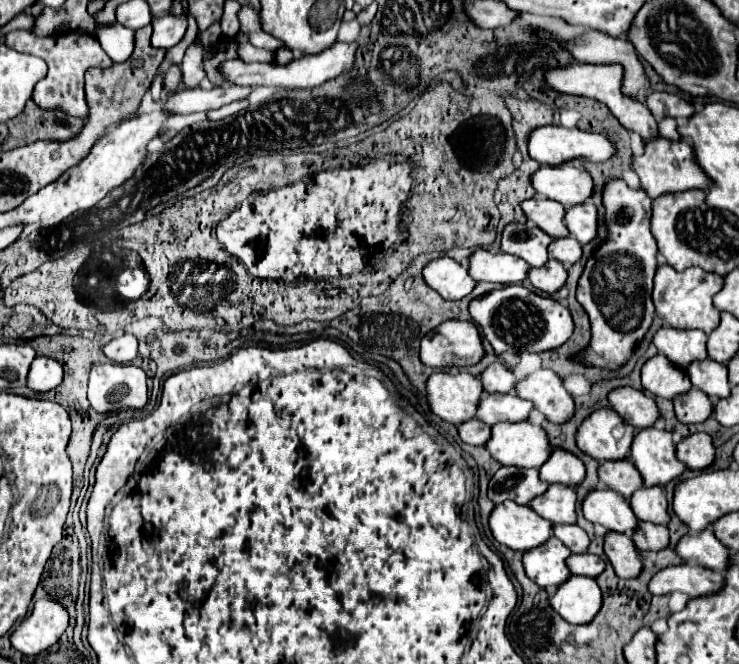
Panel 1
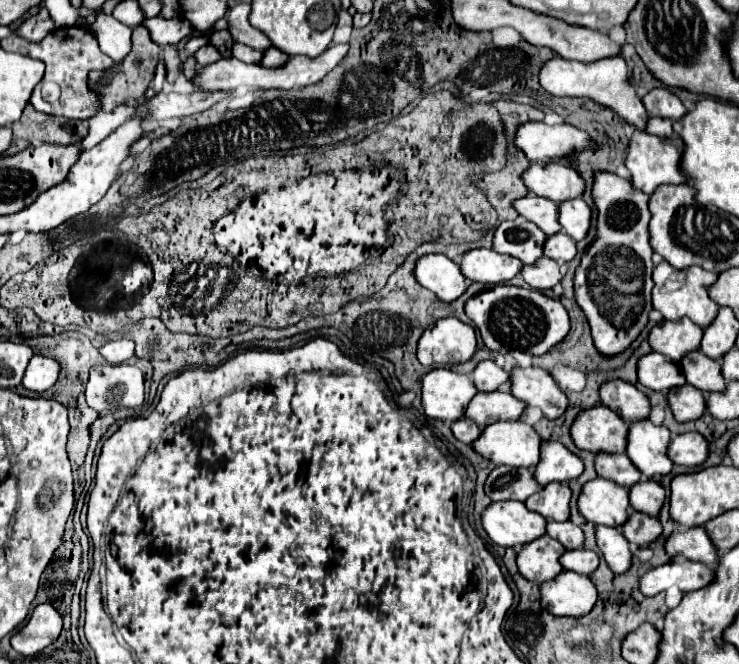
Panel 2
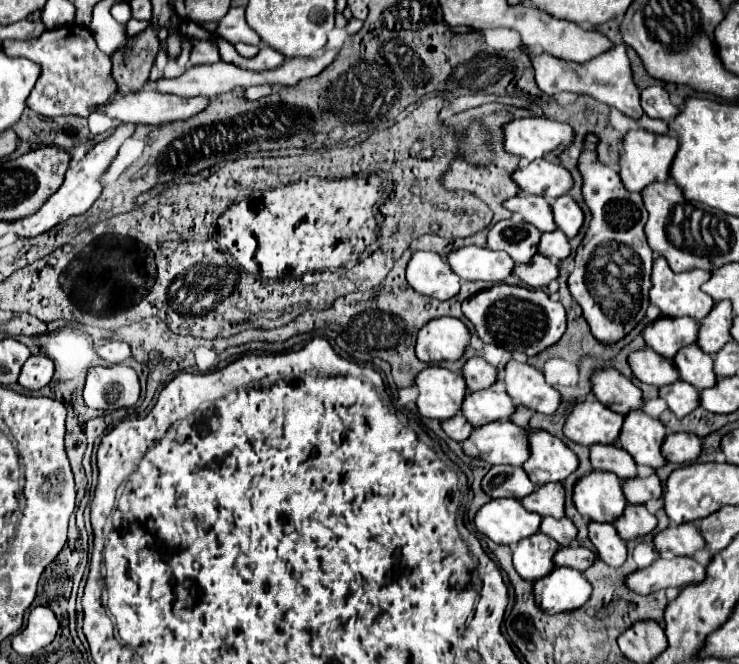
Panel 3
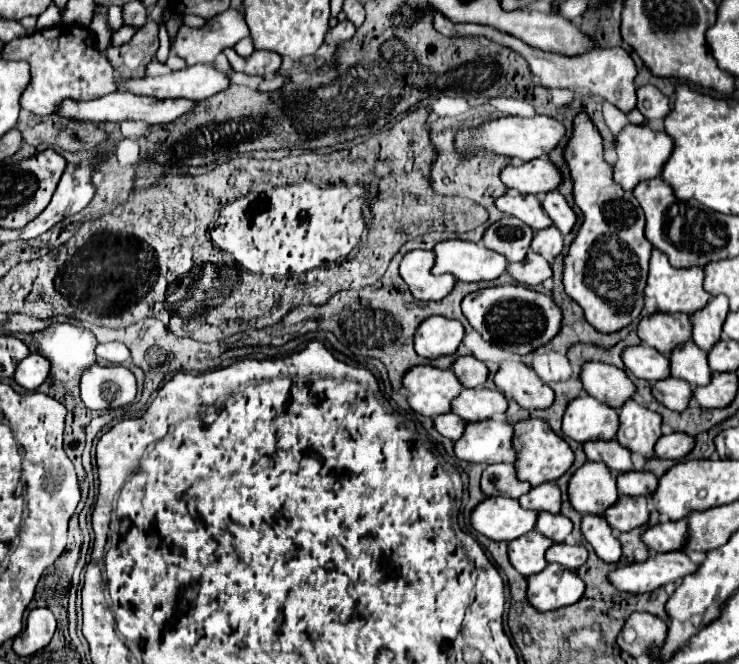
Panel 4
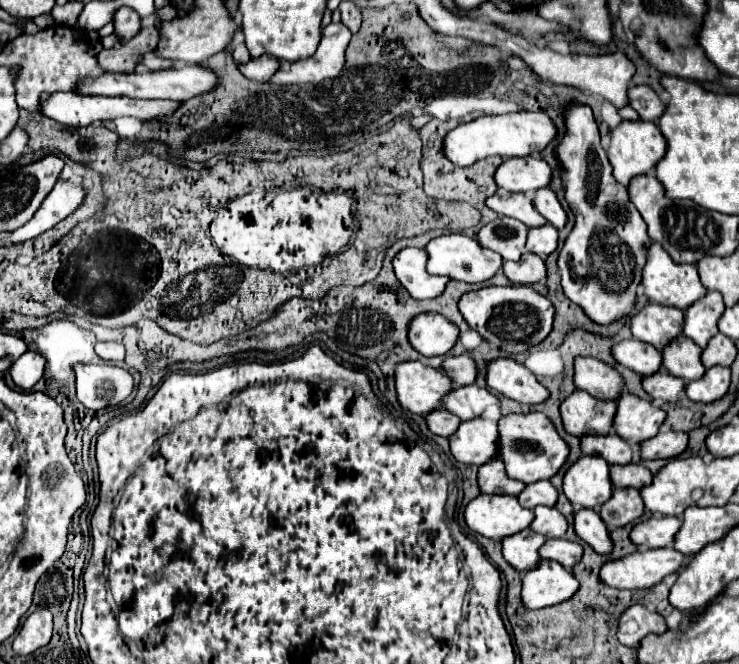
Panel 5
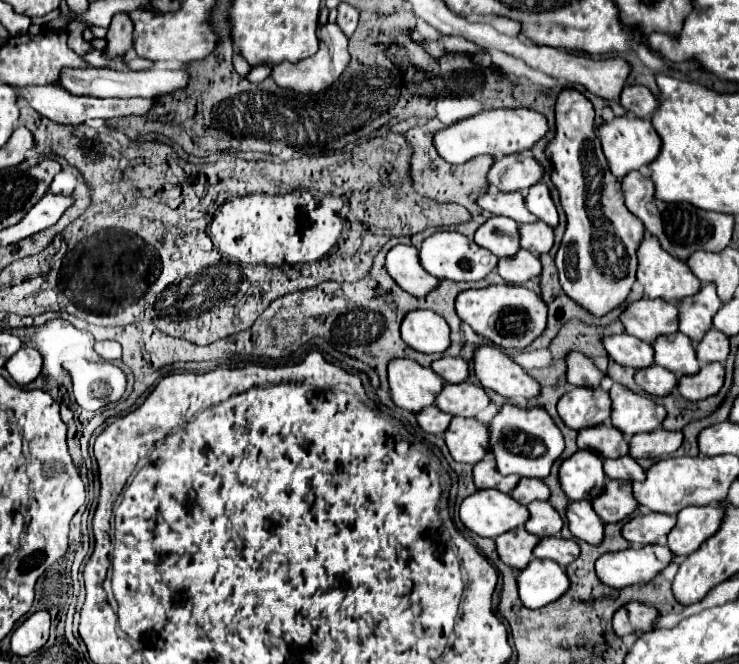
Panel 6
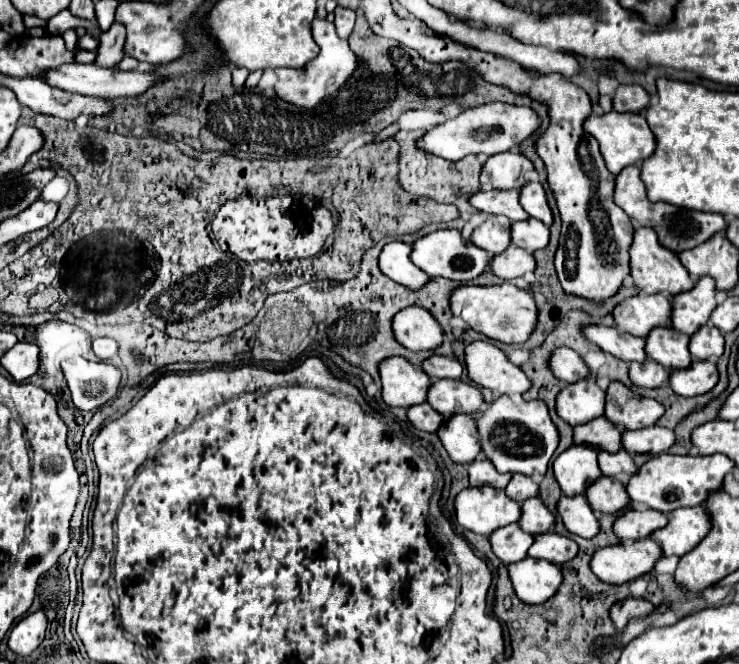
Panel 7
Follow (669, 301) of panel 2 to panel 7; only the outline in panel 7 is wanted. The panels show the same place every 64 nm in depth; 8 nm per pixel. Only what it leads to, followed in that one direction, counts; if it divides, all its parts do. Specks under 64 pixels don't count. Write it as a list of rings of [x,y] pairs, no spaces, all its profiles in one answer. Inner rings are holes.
[[[636,228],[636,236],[634,236],[634,242],[632,242],[630,256],[632,256],[632,272],[630,274],[636,282],[636,286],[646,294],[666,292],[670,296],[676,296],[676,294],[692,290],[694,284],[696,284],[690,278],[688,270],[682,266],[680,258],[658,242],[656,232],[652,232],[652,228]]]

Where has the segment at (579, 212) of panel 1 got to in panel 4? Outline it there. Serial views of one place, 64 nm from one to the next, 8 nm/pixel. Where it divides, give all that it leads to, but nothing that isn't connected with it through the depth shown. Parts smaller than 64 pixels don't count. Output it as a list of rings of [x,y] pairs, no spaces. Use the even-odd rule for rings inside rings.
[[[548,192],[546,198],[542,200],[542,204],[544,204],[544,210],[548,212],[548,216],[552,218],[554,226],[562,234],[570,234],[576,224],[576,212],[566,202],[566,198],[560,192]]]

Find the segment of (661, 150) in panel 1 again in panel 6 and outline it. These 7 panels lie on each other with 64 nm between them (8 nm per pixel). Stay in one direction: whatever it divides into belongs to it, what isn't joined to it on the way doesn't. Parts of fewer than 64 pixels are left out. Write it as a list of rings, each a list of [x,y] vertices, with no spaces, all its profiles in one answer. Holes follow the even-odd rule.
[[[622,116],[622,118],[614,118],[612,122],[602,124],[596,130],[602,140],[602,150],[610,164],[610,170],[618,180],[622,180],[632,170],[640,170],[642,166],[648,166],[660,154],[662,140],[660,140],[658,132],[652,128],[650,120],[640,120],[636,116]]]

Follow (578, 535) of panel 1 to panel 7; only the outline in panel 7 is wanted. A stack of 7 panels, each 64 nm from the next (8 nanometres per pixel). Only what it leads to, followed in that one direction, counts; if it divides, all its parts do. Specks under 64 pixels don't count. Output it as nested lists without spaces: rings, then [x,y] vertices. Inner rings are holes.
[[[540,498],[526,500],[522,504],[522,512],[524,512],[524,516],[520,518],[520,528],[524,532],[530,532],[532,536],[538,536],[538,534],[546,534],[546,532],[554,530],[556,516],[542,504]]]

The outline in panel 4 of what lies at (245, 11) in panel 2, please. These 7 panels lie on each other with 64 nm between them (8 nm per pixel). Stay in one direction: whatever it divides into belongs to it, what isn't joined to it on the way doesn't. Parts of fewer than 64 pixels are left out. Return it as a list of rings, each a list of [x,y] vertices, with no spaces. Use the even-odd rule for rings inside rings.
[[[226,10],[220,16],[208,20],[204,28],[182,26],[172,50],[192,64],[212,64],[226,46],[234,46],[238,40],[250,38],[250,30],[244,22],[242,10]]]

